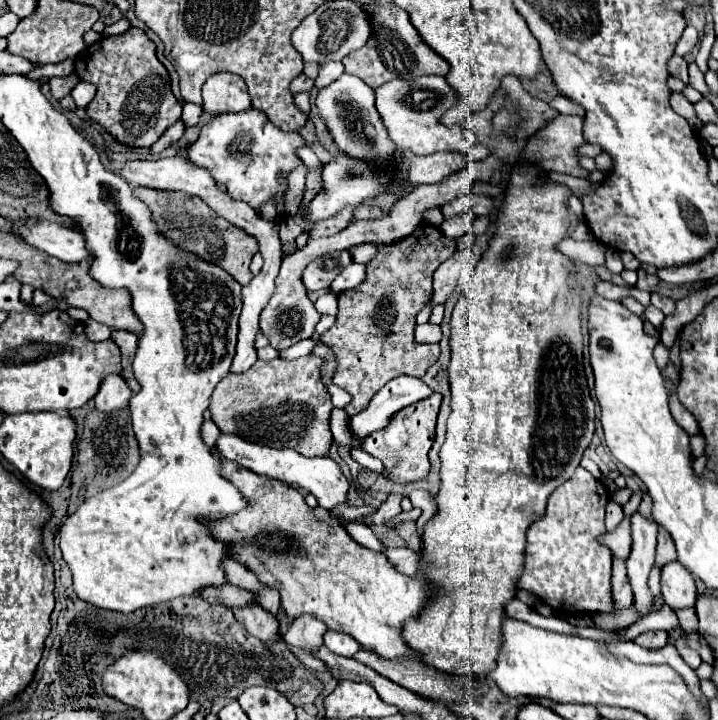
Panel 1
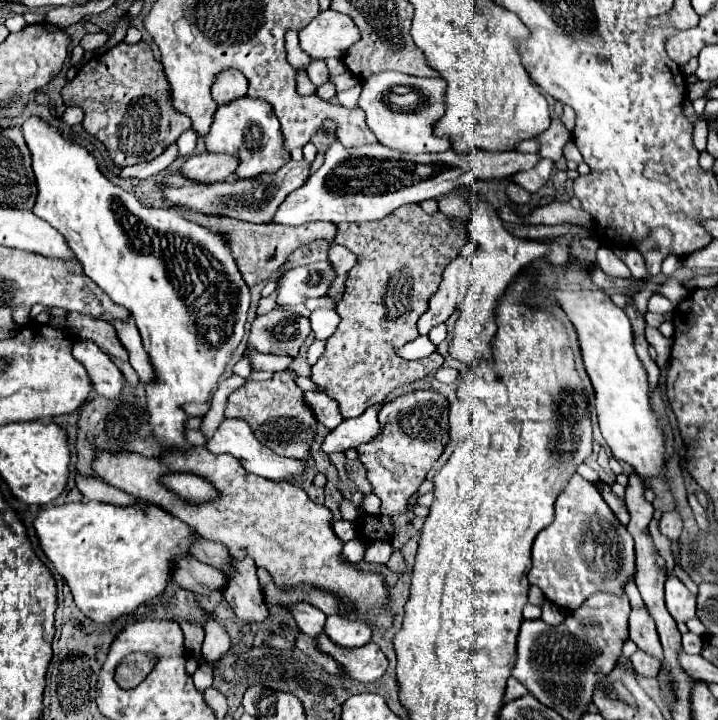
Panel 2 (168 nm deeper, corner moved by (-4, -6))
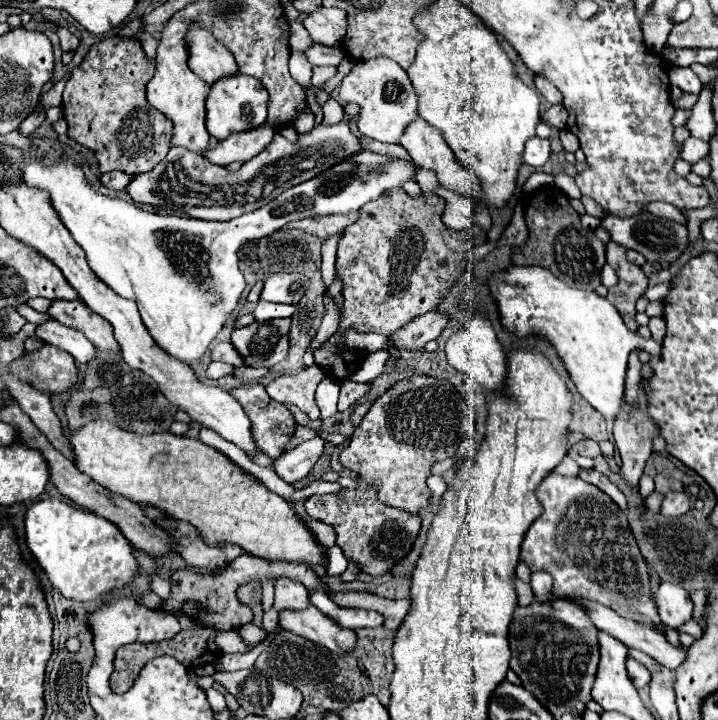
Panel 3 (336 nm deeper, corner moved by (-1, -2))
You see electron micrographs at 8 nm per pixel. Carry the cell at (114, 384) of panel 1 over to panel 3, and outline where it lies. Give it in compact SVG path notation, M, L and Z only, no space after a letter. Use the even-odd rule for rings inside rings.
M50 320L50 322L40 324L36 328L36 336L40 340L52 344L52 346L58 346L58 348L66 350L82 366L96 358L94 344L80 330L70 328L70 326L64 326L64 324L58 324L56 320Z

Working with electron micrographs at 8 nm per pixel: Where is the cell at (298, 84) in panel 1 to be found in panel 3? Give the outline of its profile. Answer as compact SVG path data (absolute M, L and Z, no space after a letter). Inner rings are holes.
M312 44L312 48L306 50L306 58L312 66L338 66L344 58L344 52L340 48Z

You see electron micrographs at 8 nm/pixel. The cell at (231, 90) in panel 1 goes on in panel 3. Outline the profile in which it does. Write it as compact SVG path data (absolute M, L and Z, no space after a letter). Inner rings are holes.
M192 26L188 32L190 44L190 70L202 78L206 84L214 84L224 76L238 74L238 64L234 56L216 44L214 36L200 26Z

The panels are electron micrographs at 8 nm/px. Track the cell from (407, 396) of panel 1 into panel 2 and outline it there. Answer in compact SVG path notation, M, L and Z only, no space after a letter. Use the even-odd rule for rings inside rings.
M375 404L375 406L367 408L367 412L361 414L359 418L343 420L343 424L339 424L335 430L331 430L325 436L321 450L327 454L345 452L349 448L357 448L363 442L369 442L379 432L379 420L377 420L379 408L381 408L381 404Z

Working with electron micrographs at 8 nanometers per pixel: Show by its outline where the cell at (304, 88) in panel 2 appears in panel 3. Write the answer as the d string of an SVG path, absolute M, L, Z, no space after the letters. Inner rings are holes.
M300 12L296 20L290 20L290 50L292 52L306 52L312 46L312 38L308 36L302 24L306 16L308 16L306 12Z

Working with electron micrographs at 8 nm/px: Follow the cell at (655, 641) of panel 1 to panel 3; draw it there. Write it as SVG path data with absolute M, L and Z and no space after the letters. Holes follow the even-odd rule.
M628 658L626 668L628 668L630 680L634 680L634 686L636 686L636 688L642 688L642 686L648 684L650 672L648 672L648 668L646 668L642 662L638 662L638 660L634 660L634 658Z

